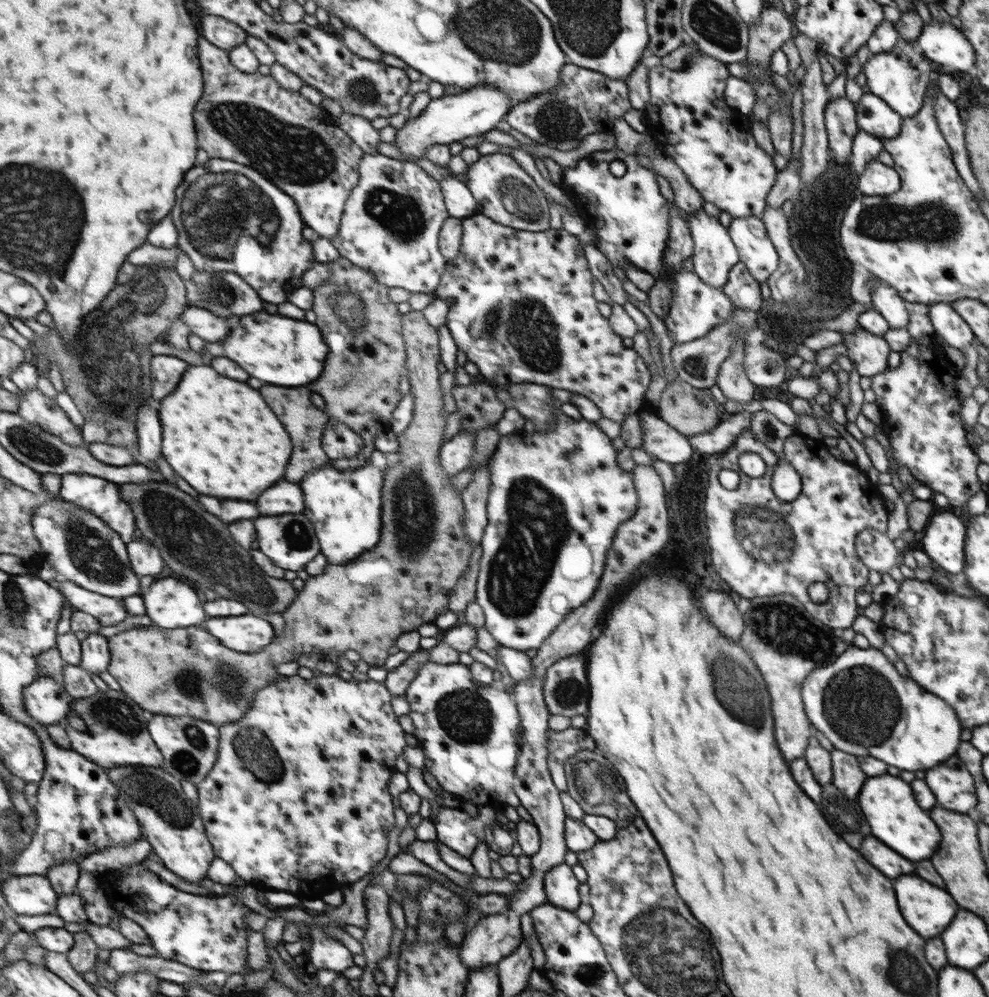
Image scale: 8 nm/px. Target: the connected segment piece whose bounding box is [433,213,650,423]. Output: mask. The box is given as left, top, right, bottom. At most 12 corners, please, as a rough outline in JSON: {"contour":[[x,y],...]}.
{"contour":[[479,213],[433,295],[495,386],[621,423],[650,372],[564,229]]}

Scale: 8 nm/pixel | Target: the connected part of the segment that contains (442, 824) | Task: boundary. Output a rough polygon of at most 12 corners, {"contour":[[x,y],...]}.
{"contour":[[457,803],[432,821],[438,841],[468,859],[495,822],[489,803],[475,818]]}

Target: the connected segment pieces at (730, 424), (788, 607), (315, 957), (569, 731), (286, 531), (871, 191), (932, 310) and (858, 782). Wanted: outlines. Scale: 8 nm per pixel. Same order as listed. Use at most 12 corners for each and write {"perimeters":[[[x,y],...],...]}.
{"perimeters":[[[748,412],[727,415],[709,432],[688,437],[693,450],[723,454],[748,428]],[[792,596],[749,600],[741,646],[785,760],[812,737],[804,676],[847,647]],[[313,925],[308,960],[341,974],[354,965],[343,942]],[[581,728],[546,730],[546,767],[559,793],[566,792],[562,765],[580,750],[595,750]],[[305,514],[255,520],[261,552],[285,570],[322,553]],[[869,160],[855,181],[860,195],[890,195],[899,175]],[[929,305],[934,334],[961,351],[971,344],[969,324],[949,306]],[[831,749],[832,786],[855,800],[865,782],[859,760]]]}

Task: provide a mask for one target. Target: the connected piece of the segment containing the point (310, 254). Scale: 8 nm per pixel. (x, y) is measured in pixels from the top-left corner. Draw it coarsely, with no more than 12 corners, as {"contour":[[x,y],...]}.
{"contour":[[209,160],[177,188],[195,271],[273,305],[317,263],[297,201]]}

